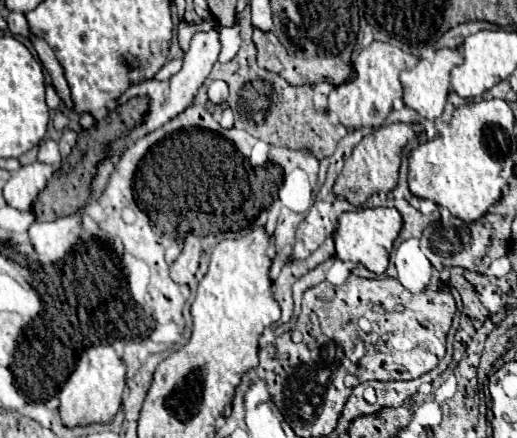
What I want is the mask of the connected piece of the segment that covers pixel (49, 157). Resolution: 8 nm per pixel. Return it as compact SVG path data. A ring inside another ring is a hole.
M44 140L40 144L40 150L38 150L38 160L44 162L44 164L52 164L52 166L58 166L60 164L60 152L58 152L58 144L54 140Z

